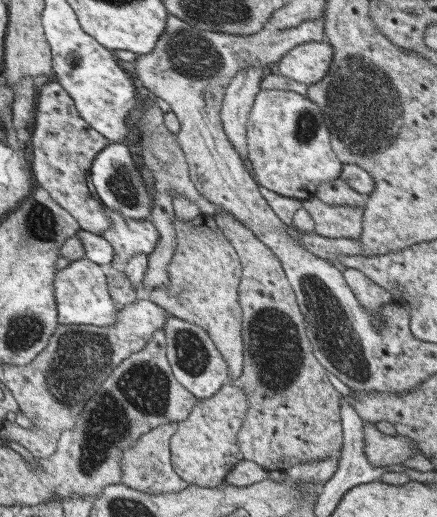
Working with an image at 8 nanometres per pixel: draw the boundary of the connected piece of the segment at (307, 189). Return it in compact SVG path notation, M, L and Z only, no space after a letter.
M261 88L254 98L246 127L248 160L259 186L302 201L313 196L320 182L341 176L341 162L337 162L335 154L329 150L323 116L317 104L311 104L303 95Z

